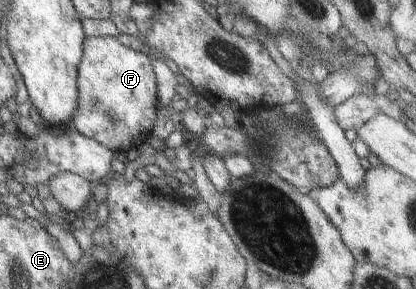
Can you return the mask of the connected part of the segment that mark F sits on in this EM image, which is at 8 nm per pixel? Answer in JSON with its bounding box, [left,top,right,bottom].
[67,36,159,153]

